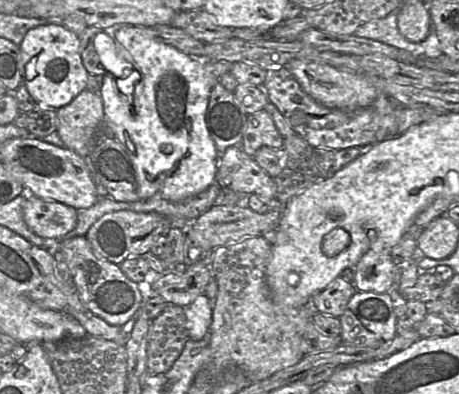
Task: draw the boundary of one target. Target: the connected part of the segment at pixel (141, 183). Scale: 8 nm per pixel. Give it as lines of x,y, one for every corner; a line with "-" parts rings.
134,25
113,26
114,36
125,49
125,61
141,74
135,85
134,97
128,98
117,87
116,79
106,74
100,90
106,127
126,150
134,168
137,193
140,200
161,197
173,202
195,196
216,182
220,153
206,125
206,112
210,94
219,77
229,72
233,63
194,58
175,47
162,43
151,36
149,27

